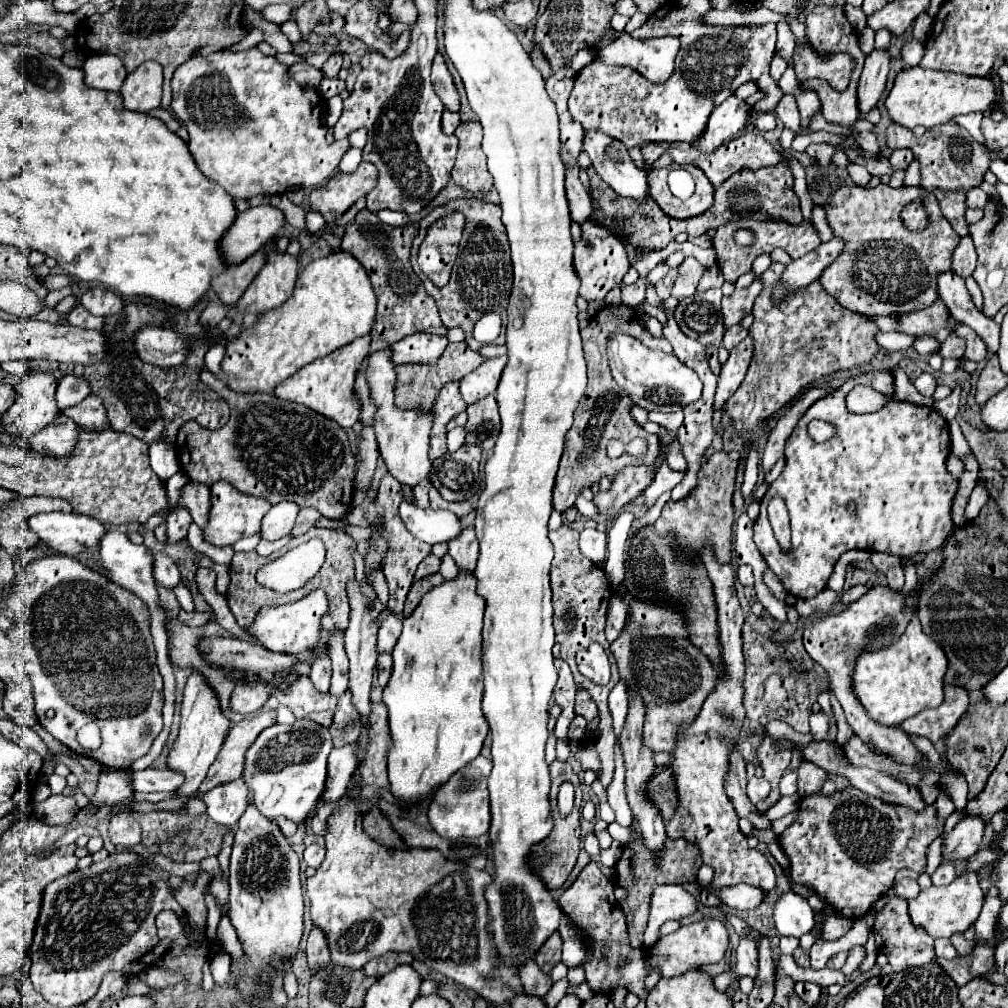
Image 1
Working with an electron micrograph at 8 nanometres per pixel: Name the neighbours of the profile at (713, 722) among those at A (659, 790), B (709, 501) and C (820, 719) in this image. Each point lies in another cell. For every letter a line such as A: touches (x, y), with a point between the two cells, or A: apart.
A: touches (675, 791)
B: touches (713, 553)
C: apart

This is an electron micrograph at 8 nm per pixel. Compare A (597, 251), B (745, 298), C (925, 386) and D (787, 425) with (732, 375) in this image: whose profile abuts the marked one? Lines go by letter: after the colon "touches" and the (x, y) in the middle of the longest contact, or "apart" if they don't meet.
A: apart
B: apart
C: apart
D: apart

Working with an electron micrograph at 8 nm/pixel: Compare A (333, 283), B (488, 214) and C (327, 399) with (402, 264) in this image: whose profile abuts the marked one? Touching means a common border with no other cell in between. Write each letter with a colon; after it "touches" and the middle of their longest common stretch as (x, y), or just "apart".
A: touches (370, 284)
B: touches (422, 281)
C: touches (370, 343)

